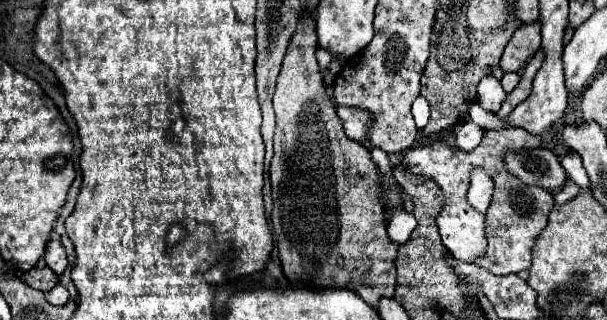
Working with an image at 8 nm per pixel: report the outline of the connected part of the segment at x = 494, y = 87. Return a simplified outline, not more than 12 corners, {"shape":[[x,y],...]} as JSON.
{"shape":[[494,76],[480,80],[478,104],[498,112],[506,92]]}

